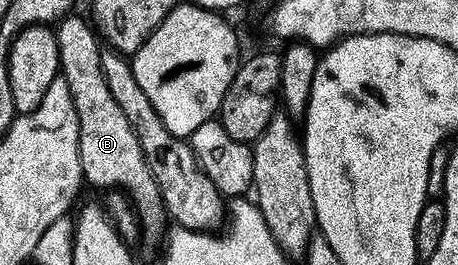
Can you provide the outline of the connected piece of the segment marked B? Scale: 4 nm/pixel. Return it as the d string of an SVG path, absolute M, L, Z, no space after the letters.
M74 16L61 18L56 36L60 73L72 91L78 116L78 154L82 160L82 176L87 182L99 181L106 191L125 187L130 180L134 180L139 186L150 185L150 180L154 177L152 174L146 177L150 169L146 166L146 156L142 154L136 131L132 123L128 123L128 115L120 111L120 103L112 99L112 91L108 89L108 79L102 66L103 50L98 49L100 38L87 20L85 22Z

